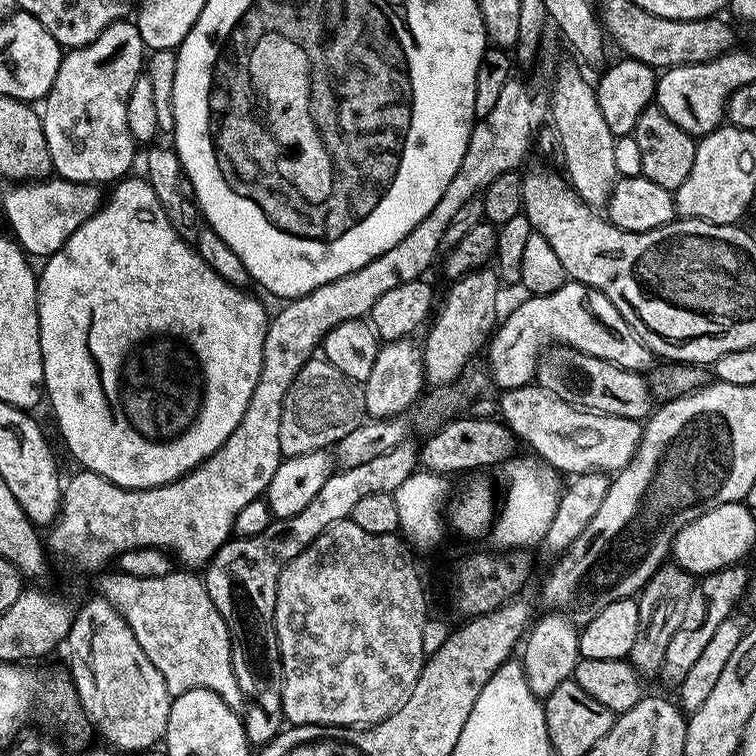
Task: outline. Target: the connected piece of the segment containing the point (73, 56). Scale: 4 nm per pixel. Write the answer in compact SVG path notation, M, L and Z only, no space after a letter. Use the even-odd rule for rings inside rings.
M128 18L106 26L106 30L102 30L94 42L65 51L61 55L54 86L42 101L46 146L50 146L52 167L59 179L73 180L75 184L105 186L104 184L111 185L131 173L128 171L132 168L132 159L136 156L138 145L126 122L126 102L130 102L130 90L134 90L134 82L138 82L145 64L146 49L142 34Z

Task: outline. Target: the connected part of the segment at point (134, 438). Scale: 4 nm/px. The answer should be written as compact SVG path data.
M121 179L111 189L113 192L109 196L107 193L106 199L97 207L92 217L86 222L82 222L82 226L78 226L78 230L74 230L74 234L70 234L68 241L53 256L47 257L43 261L44 269L39 269L36 282L36 309L38 310L38 322L40 323L40 345L42 346L46 400L52 403L52 412L56 415L56 424L60 427L60 436L64 439L69 454L80 463L77 465L81 469L94 474L102 474L102 478L106 478L118 486L123 488L153 488L154 486L169 484L180 476L185 476L192 469L197 468L206 458L210 458L222 446L222 442L226 442L226 438L230 438L230 434L234 434L238 422L242 422L242 418L246 414L246 406L250 406L250 394L254 394L254 386L258 386L258 374L262 370L262 342L266 342L266 330L268 329L270 316L269 313L264 313L263 306L251 296L251 291L236 288L230 282L226 282L226 278L222 278L214 270L210 270L210 266L206 266L206 262L198 255L195 247L185 237L179 236L174 230L170 218L166 218L166 210L162 210L162 202L158 202L158 194L154 194L154 190L149 186L147 179L132 179Z

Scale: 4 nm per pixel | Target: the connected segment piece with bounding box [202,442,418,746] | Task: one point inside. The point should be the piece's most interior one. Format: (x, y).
(242, 579)

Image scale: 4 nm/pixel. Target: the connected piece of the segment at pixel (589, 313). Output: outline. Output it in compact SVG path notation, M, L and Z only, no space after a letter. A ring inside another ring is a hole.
M568 280L558 290L554 290L554 294L529 295L524 299L528 300L522 301L505 320L503 317L499 321L486 345L486 368L490 373L491 383L497 384L497 389L521 388L533 383L536 365L539 364L547 344L573 348L631 372L643 373L644 368L653 367L651 350L641 342L638 334L634 334L626 318L622 318L622 314L614 310L614 302L610 302L606 294L579 284L577 280Z

